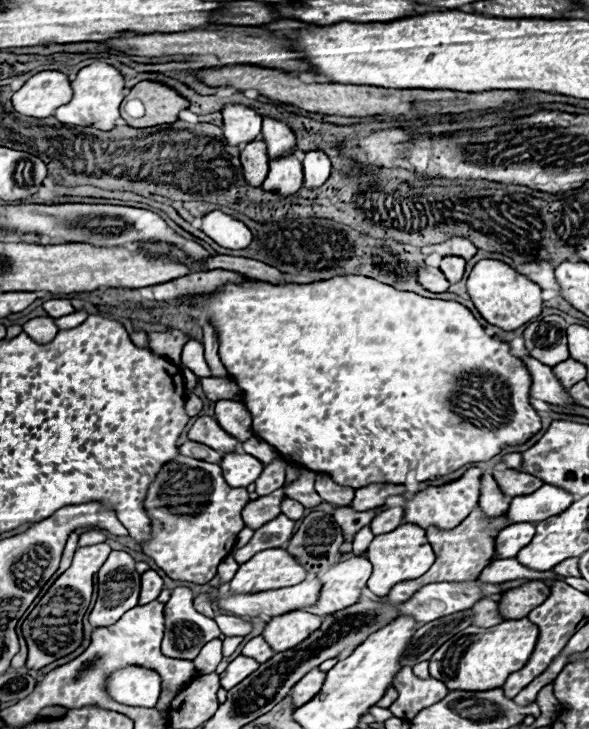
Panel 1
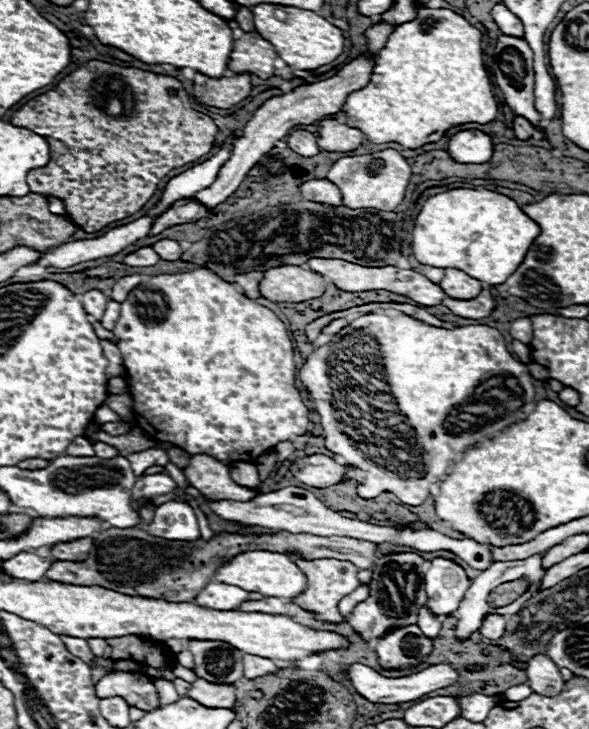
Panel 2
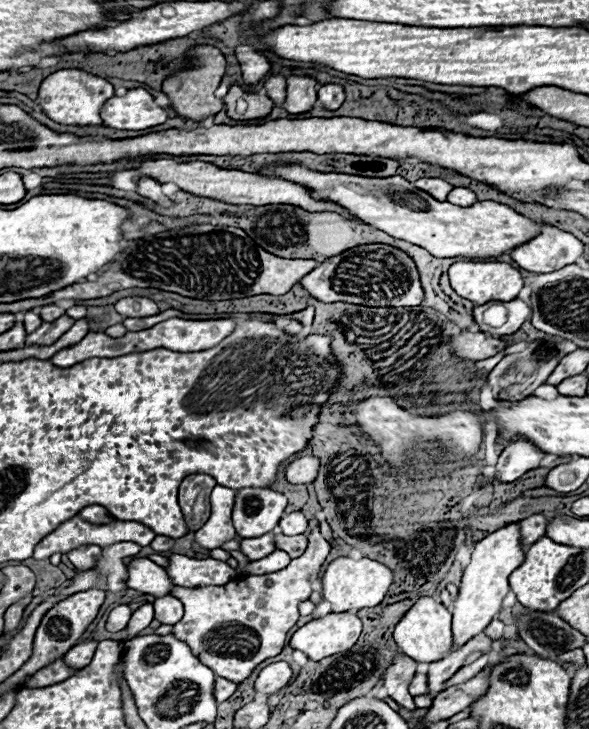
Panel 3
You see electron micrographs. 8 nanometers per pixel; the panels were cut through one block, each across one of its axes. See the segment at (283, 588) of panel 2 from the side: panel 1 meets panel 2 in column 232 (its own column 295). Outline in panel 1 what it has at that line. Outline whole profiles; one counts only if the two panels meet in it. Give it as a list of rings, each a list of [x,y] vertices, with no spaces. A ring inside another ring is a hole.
[[[270,548],[258,552],[248,564],[240,564],[230,590],[234,594],[256,594],[294,586],[304,578],[306,570],[294,556],[288,556],[284,548]]]

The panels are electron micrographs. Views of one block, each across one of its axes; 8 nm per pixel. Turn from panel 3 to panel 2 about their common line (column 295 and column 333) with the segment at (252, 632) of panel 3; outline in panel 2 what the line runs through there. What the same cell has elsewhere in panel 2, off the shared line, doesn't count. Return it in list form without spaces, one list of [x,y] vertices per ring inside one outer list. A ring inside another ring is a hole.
[[[298,558],[296,566],[306,576],[306,590],[298,598],[292,598],[290,602],[298,604],[302,610],[314,612],[314,620],[318,620],[318,622],[330,622],[330,624],[348,622],[348,616],[342,616],[338,612],[338,602],[360,586],[358,576],[356,576],[358,568],[352,562],[342,562],[342,560],[334,560],[334,558],[324,558],[324,560],[300,560]]]

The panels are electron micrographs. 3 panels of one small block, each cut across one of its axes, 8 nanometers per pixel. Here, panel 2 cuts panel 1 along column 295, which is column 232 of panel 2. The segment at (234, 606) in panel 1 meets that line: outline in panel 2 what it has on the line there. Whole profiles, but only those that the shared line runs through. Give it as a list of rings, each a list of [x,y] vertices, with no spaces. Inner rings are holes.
[[[208,582],[196,596],[196,604],[210,610],[236,610],[244,600],[248,600],[246,590],[222,582]]]

